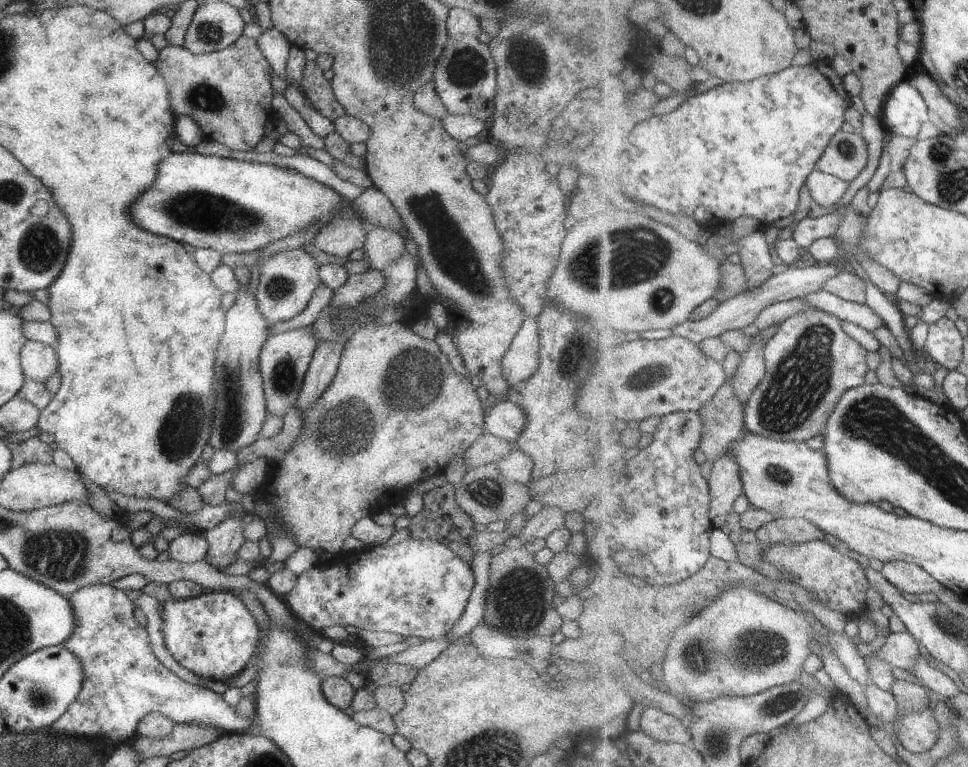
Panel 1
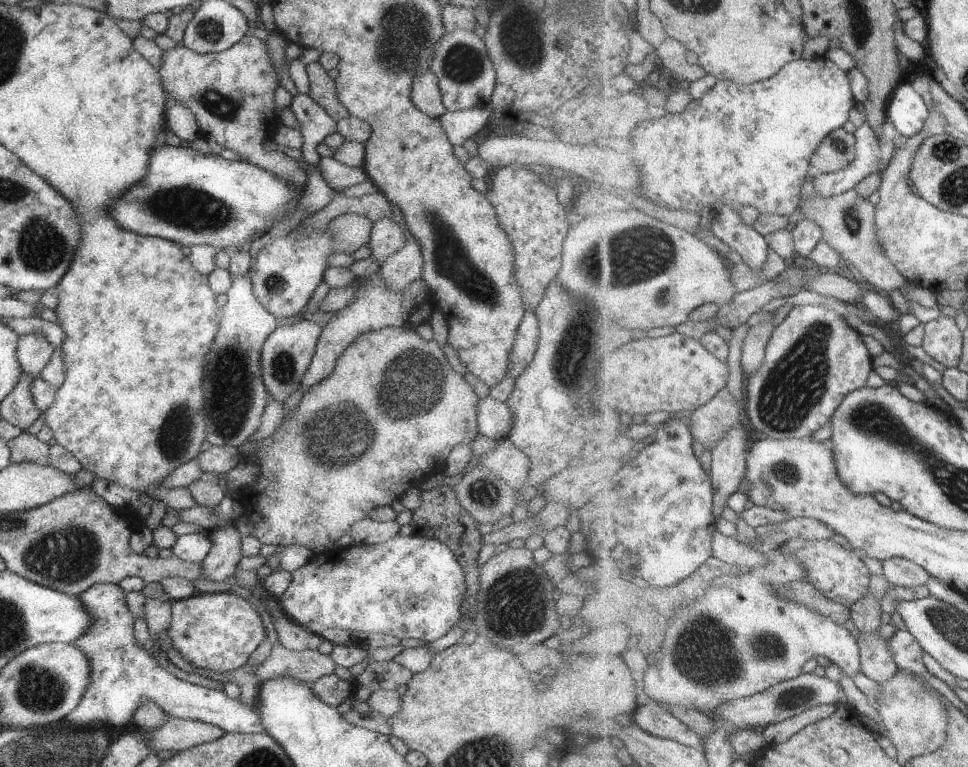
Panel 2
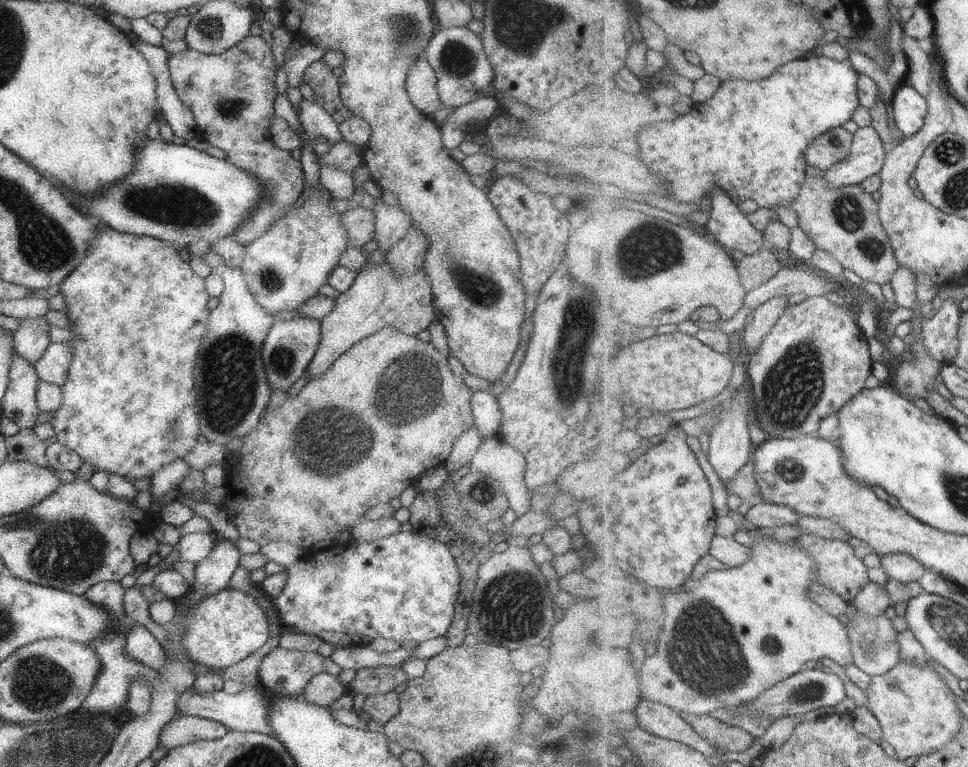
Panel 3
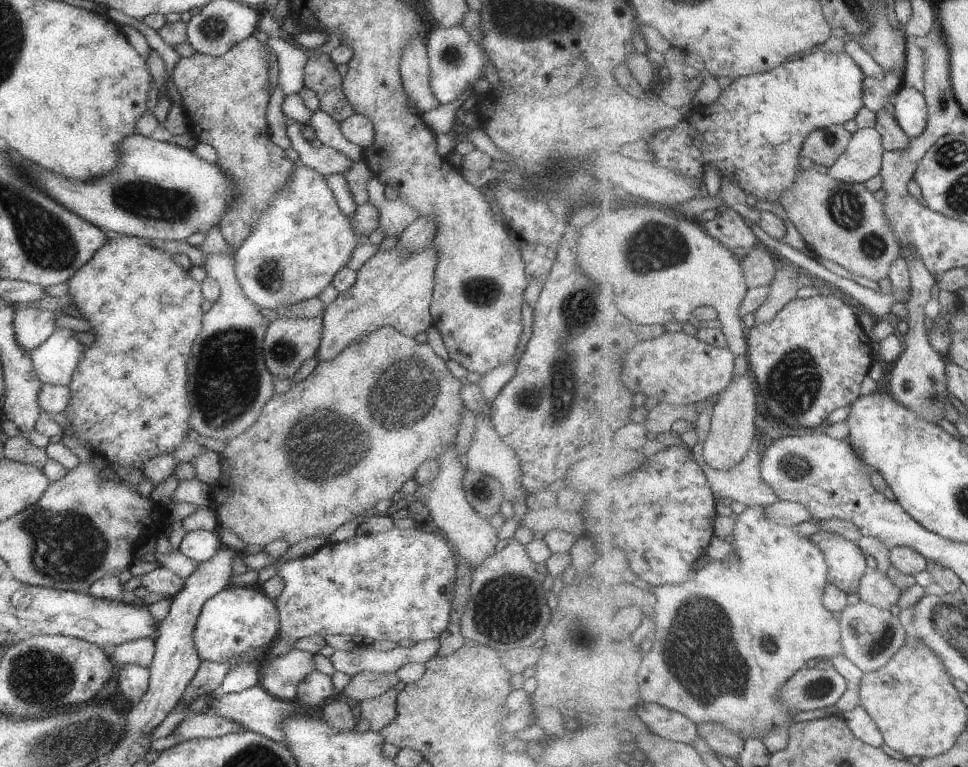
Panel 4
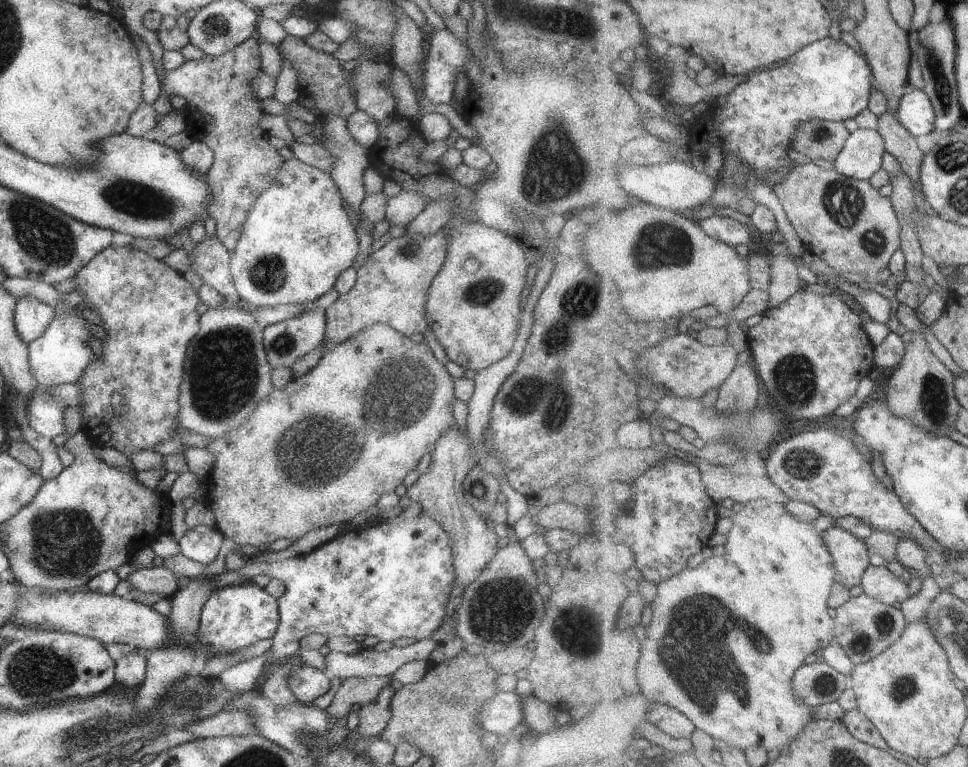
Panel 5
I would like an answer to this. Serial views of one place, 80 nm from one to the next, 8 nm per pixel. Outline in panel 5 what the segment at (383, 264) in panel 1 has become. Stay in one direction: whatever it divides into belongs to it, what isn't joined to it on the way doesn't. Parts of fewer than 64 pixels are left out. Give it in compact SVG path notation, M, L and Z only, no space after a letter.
M401 189L399 194L386 200L384 204L384 220L389 222L391 227L405 227L411 222L427 204L427 199Z

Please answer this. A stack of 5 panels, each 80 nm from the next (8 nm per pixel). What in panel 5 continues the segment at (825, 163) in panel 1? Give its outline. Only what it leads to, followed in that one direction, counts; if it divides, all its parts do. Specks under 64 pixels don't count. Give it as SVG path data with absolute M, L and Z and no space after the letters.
M813 119L802 124L795 132L796 140L792 148L810 159L835 161L845 148L851 132L840 121Z

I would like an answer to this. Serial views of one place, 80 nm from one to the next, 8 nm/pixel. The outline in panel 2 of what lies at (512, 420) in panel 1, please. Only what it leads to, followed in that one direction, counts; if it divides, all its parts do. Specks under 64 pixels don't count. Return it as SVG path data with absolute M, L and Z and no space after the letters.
M489 396L479 399L476 404L477 432L494 441L507 439L512 427L510 408Z

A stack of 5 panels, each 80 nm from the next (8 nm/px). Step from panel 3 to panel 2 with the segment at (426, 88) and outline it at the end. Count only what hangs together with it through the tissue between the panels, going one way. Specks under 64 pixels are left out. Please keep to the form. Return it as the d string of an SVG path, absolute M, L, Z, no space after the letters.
M429 69L413 81L410 99L415 108L430 117L438 118L446 111L437 86L437 79Z

